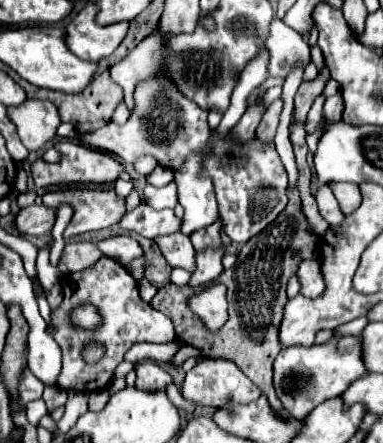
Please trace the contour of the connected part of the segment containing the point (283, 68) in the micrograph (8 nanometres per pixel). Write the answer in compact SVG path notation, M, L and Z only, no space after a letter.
M275 20L271 24L267 48L271 52L271 62L269 62L271 76L285 78L295 62L303 64L309 62L309 44L303 42L303 38L281 20Z

